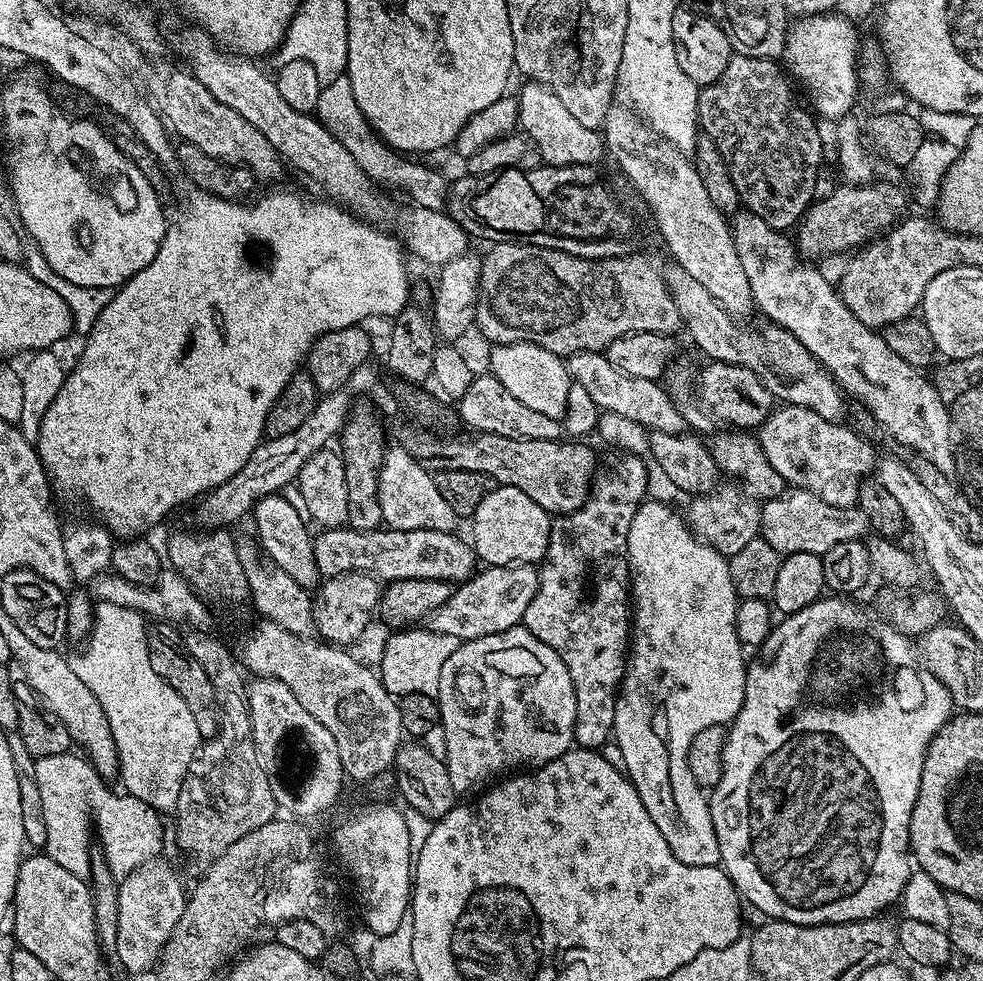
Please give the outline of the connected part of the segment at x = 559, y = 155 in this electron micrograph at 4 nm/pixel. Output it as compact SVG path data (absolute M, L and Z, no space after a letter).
M524 82L518 91L518 114L520 115L519 127L523 135L529 136L538 146L540 159L545 165L557 168L571 164L595 164L605 159L603 135L597 129L582 126L566 106L562 106L562 98L554 94L545 84Z

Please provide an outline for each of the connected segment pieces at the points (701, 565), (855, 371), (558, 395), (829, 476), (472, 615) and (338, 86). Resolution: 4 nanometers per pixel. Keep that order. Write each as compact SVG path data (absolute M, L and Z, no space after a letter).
M645 499L644 503L640 505L640 509L634 514L634 518L630 522L630 534L628 535L628 575L630 577L630 651L626 657L626 667L624 669L624 680L620 683L620 695L616 698L616 709L614 710L614 726L612 731L614 733L614 744L616 740L616 748L620 751L620 756L624 759L622 763L623 771L626 773L629 780L632 781L633 786L638 790L638 798L642 798L642 806L646 806L646 814L650 814L650 818L654 818L654 826L658 826L658 834L662 834L662 838L666 838L666 846L670 846L670 850L674 854L674 858L678 858L678 862L686 862L686 866L717 866L720 864L720 851L718 850L718 838L714 834L714 822L710 818L710 806L708 805L709 797L706 795L705 789L700 787L700 783L694 778L692 768L688 765L688 753L692 750L692 743L696 735L702 730L706 730L706 726L714 726L715 724L727 725L738 714L738 710L744 701L744 691L746 690L746 674L748 673L746 667L745 649L740 643L738 634L736 633L736 605L738 597L736 594L736 587L732 581L732 575L728 569L728 560L716 548L710 547L709 544L699 540L692 529L688 526L688 521L675 507L669 506L665 503L660 503L656 500Z
M739 211L731 221L733 243L738 253L738 262L742 262L742 270L746 270L746 278L750 282L752 298L757 309L765 312L767 319L779 328L790 330L806 350L819 363L831 372L837 384L843 386L849 393L853 392L870 411L876 415L876 420L884 428L889 428L904 444L909 444L923 459L943 470L950 469L952 464L952 438L954 432L947 425L944 409L937 403L938 392L929 377L910 362L902 362L894 350L885 342L879 331L867 328L852 311L844 304L833 281L815 263L799 256L795 243L783 231L769 226L764 219L758 218L753 212Z
M534 343L497 344L490 348L491 375L494 375L514 398L525 403L530 410L559 421L566 416L569 388L573 381L563 357L554 355Z
M784 404L772 411L760 425L760 449L766 454L770 466L774 466L789 485L810 490L835 508L850 508L857 503L860 483L875 469L878 456L846 425L822 418L814 414L814 410Z
M530 564L488 566L483 570L453 587L450 598L428 615L426 626L430 630L450 634L463 642L505 632L523 621L526 606L530 606L534 594L540 589L539 571Z
M346 74L321 87L314 115L326 130L330 130L330 134L334 134L334 138L338 138L338 142L342 142L342 146L346 146L346 150L358 162L358 166L362 166L364 173L374 182L382 186L390 184L394 188L401 188L412 199L409 201L414 202L415 207L439 212L447 209L450 189L444 181L443 174L419 164L416 161L419 159L409 158L396 149L389 148L372 131L362 110L358 110L358 102L354 102L354 90L350 87L350 78Z

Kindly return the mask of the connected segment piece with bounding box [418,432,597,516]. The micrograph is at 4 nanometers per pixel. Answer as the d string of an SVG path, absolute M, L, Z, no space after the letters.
M493 432L470 436L439 436L423 433L419 457L434 472L450 469L474 470L484 473L497 485L514 485L529 495L549 514L568 515L588 499L596 468L596 454L582 442L562 442L561 439L512 439Z

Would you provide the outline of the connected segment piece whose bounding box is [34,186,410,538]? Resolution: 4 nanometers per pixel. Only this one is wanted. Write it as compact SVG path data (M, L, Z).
M188 186L177 198L172 213L167 213L164 237L158 246L158 254L154 254L154 262L138 270L138 274L115 289L113 298L98 315L92 331L83 341L85 344L80 352L80 365L65 375L64 385L40 419L40 432L35 438L34 447L44 464L44 471L50 477L51 487L57 493L77 492L84 496L85 502L97 512L95 515L99 523L113 537L143 537L147 528L166 519L175 508L203 497L212 489L222 486L222 482L234 478L234 474L246 466L250 454L254 454L256 447L262 443L264 424L268 420L272 403L278 394L282 394L286 382L290 382L292 375L301 367L310 345L323 332L342 330L355 324L363 325L368 322L364 320L371 316L395 318L404 308L409 307L408 268L404 265L406 252L401 241L391 231L388 233L375 228L375 223L357 218L341 205L324 198L319 199L304 204L298 193L276 188L258 197L253 204L244 204L248 202L223 200L201 188Z

